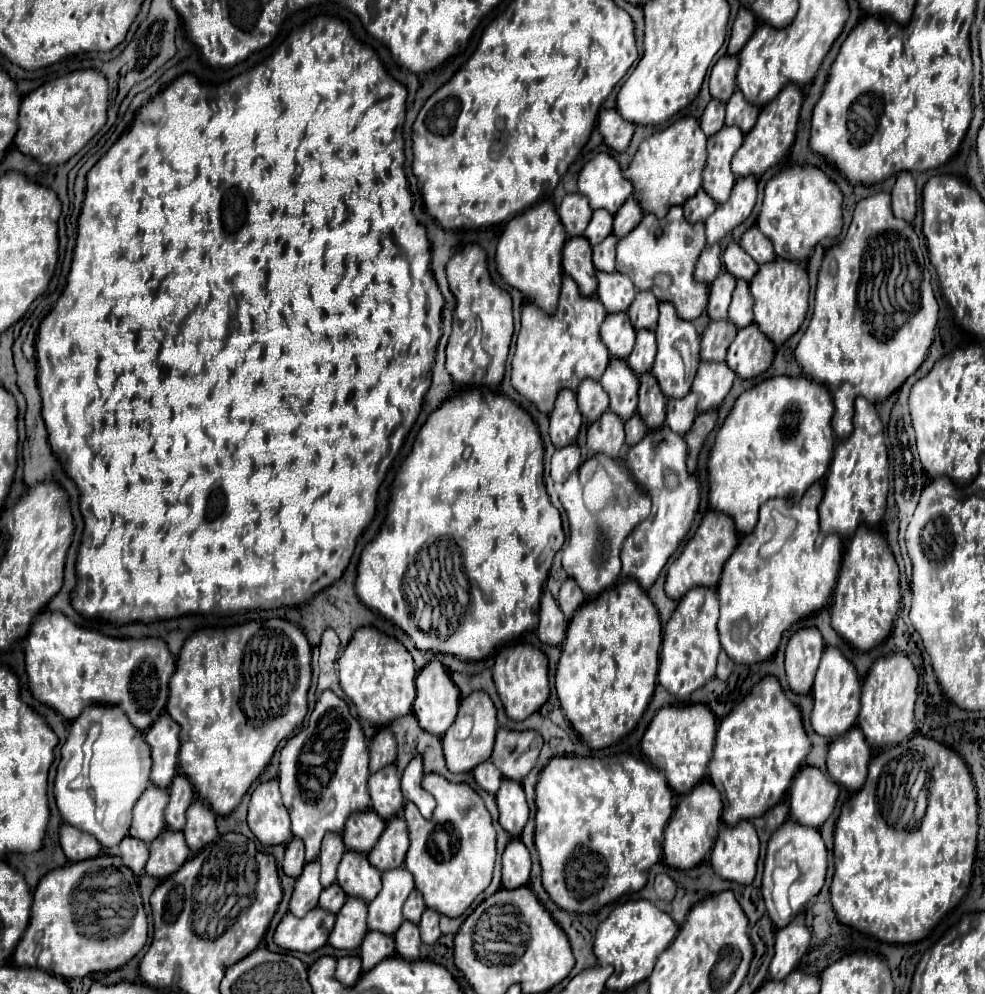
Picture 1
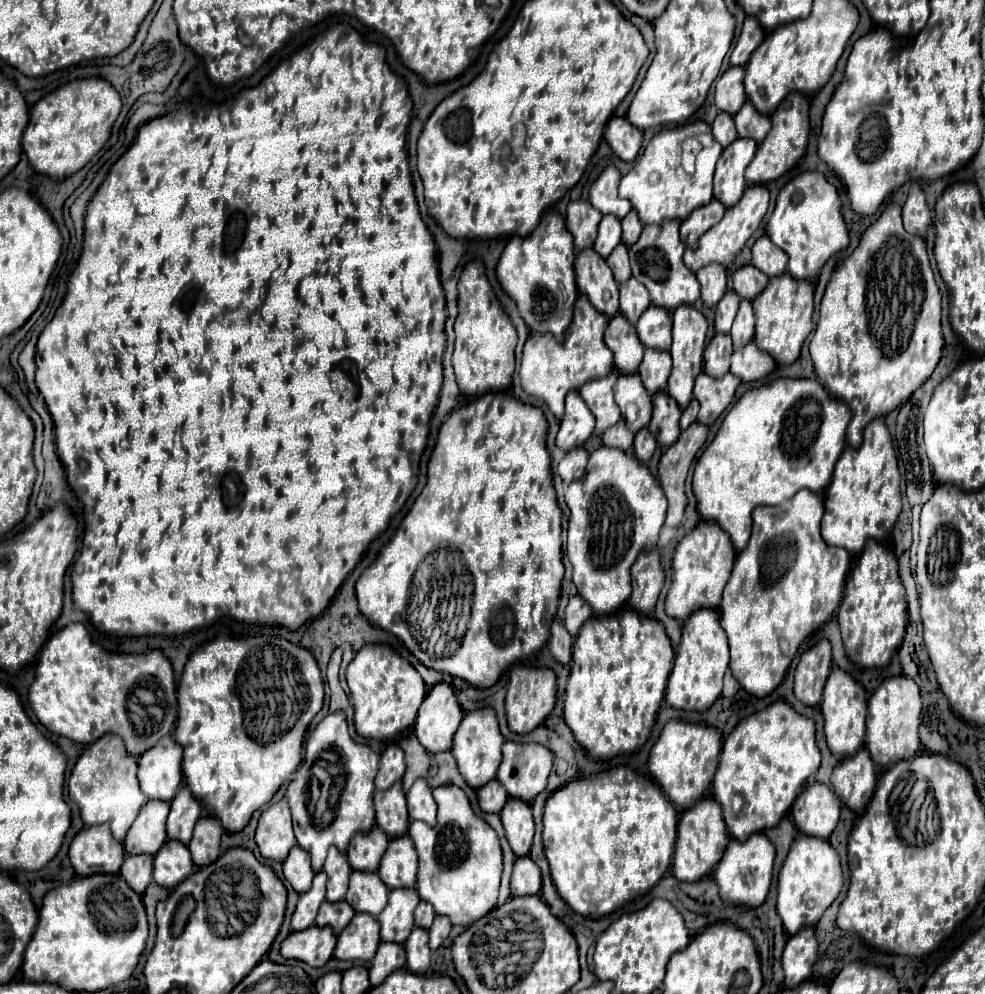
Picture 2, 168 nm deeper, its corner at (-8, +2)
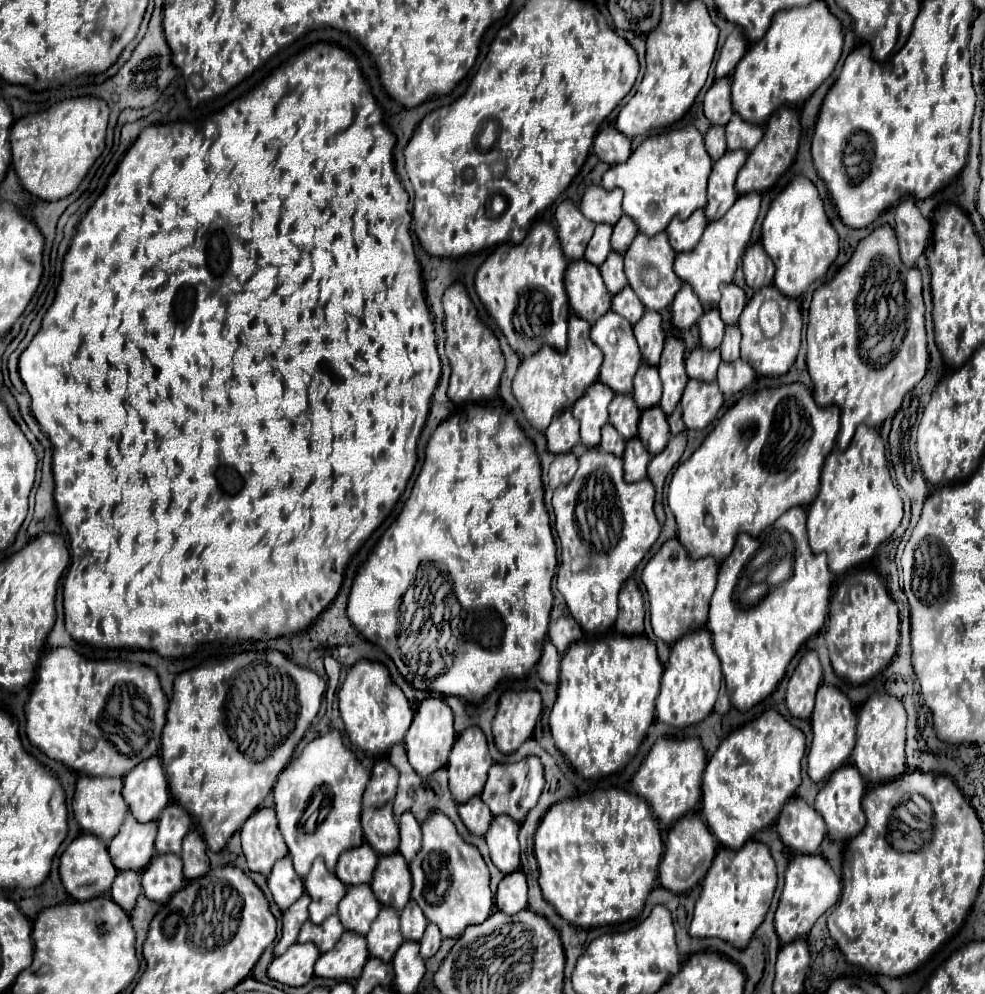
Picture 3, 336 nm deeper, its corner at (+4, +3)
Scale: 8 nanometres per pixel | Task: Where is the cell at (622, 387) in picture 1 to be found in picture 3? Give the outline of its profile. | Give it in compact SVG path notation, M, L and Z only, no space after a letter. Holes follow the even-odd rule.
M614 395L610 403L610 423L620 431L624 439L632 439L636 435L636 423L640 419L640 409L632 395Z

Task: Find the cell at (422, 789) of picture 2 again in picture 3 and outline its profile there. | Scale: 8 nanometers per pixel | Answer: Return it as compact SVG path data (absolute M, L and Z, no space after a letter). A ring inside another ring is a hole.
M404 811L398 817L400 825L400 847L398 851L404 855L404 859L410 863L416 851L420 849L420 823L412 815L412 811Z

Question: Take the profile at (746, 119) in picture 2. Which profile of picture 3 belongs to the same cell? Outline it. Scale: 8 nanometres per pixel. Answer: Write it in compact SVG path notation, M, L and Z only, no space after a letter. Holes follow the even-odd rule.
M732 115L732 119L726 125L726 137L728 137L728 149L744 149L744 151L752 151L752 147L756 147L756 143L762 139L762 127L760 125L752 125L744 119L740 119L740 115Z

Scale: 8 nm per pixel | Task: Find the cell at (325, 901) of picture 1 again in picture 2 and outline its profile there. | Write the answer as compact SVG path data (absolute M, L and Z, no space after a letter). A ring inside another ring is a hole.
M324 902L320 906L320 912L318 912L318 918L316 918L316 926L324 928L324 926L330 926L334 936L340 936L340 932L350 924L354 916L354 910L350 908L348 902L336 902L336 904L330 904L330 902Z

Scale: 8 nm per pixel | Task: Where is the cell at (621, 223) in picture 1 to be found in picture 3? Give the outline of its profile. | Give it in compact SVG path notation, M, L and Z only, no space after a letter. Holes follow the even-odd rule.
M622 215L622 219L614 225L612 249L622 255L628 249L628 243L632 243L632 239L636 237L636 231L638 231L638 227L632 223L632 219L628 215Z

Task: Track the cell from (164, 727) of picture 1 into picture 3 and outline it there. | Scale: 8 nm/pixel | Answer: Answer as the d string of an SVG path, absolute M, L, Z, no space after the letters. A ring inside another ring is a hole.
M152 755L144 763L138 763L124 775L122 795L136 819L156 821L160 817L160 811L170 801L170 793L168 779L158 755Z

